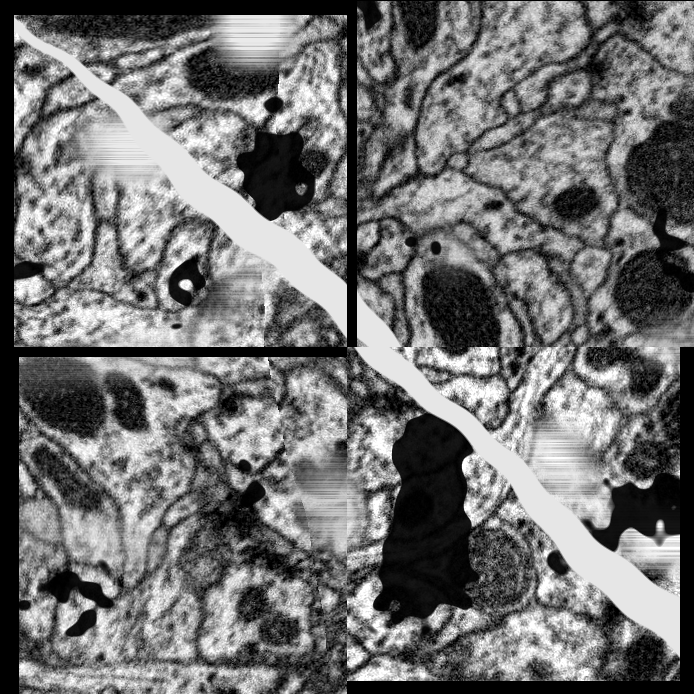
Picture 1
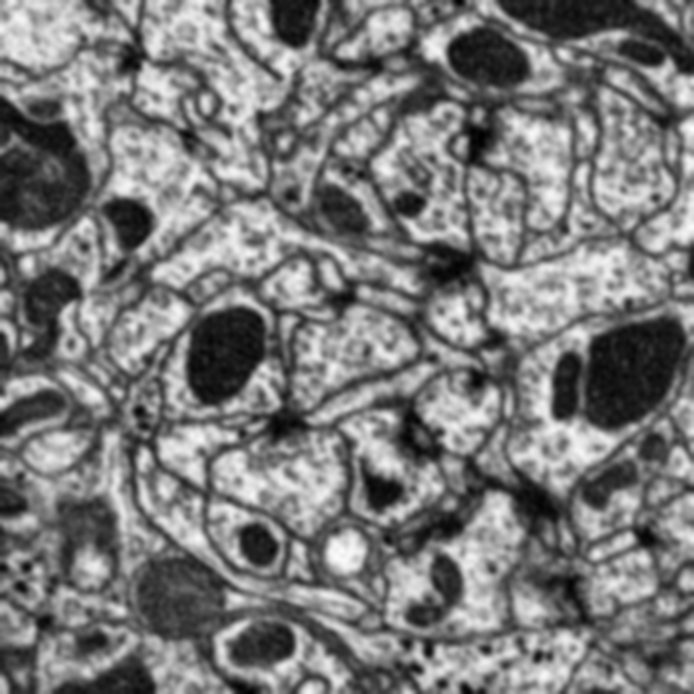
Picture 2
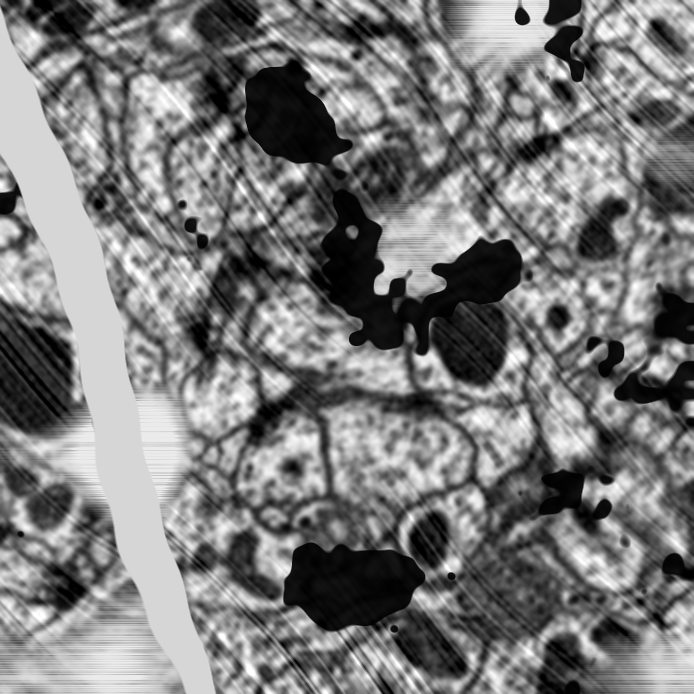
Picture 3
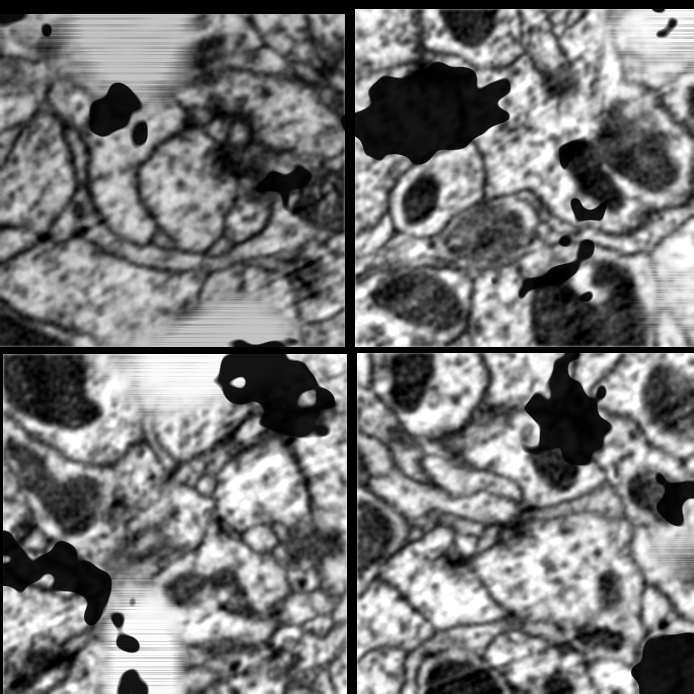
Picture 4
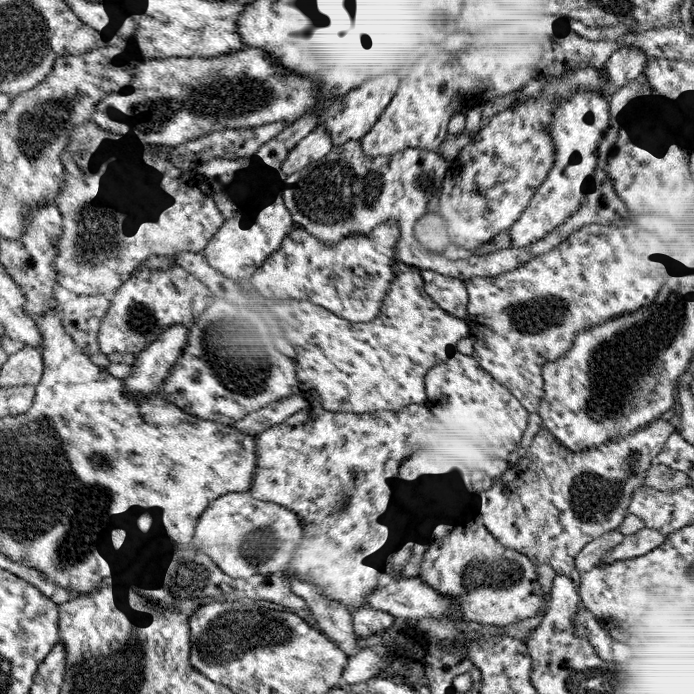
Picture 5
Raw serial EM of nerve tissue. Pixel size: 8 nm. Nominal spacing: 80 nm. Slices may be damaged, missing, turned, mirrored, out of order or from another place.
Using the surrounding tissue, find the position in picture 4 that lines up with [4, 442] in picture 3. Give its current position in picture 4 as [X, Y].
[22, 434]

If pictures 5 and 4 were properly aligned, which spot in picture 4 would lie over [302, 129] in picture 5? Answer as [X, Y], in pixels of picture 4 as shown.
[414, 473]

